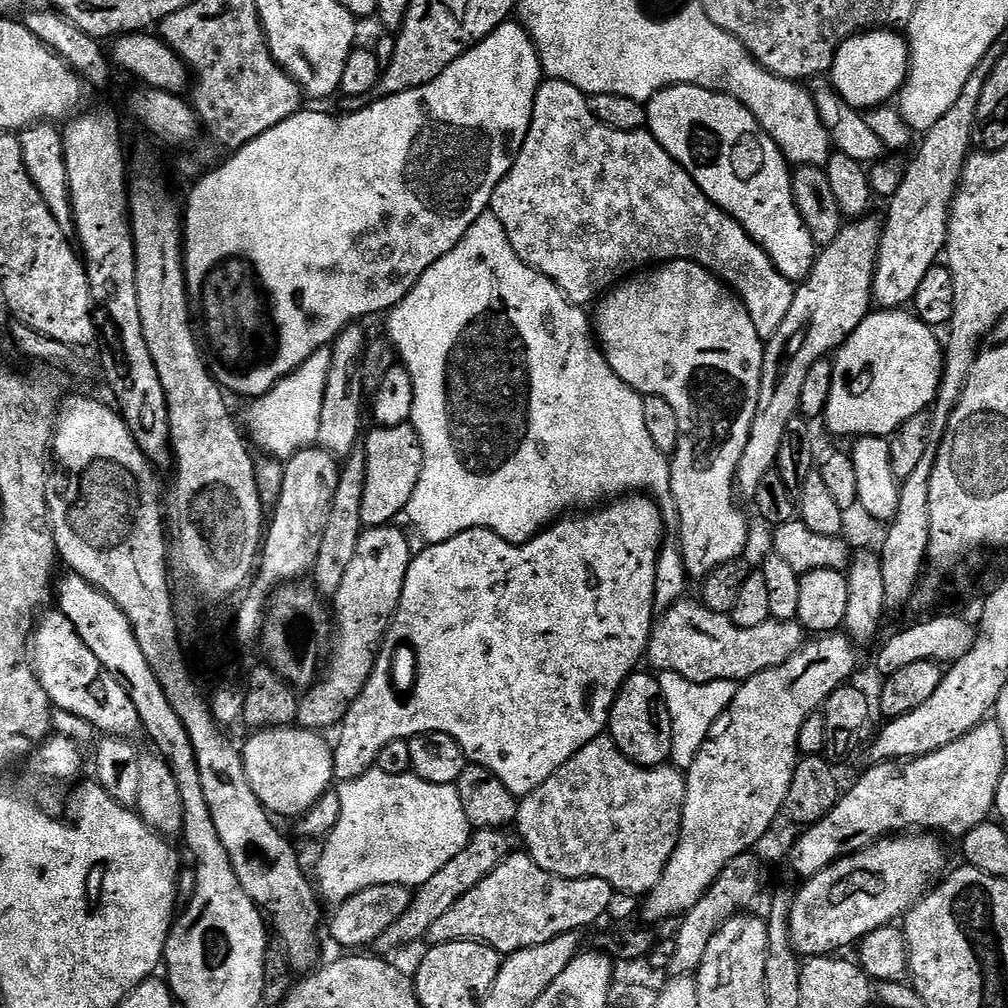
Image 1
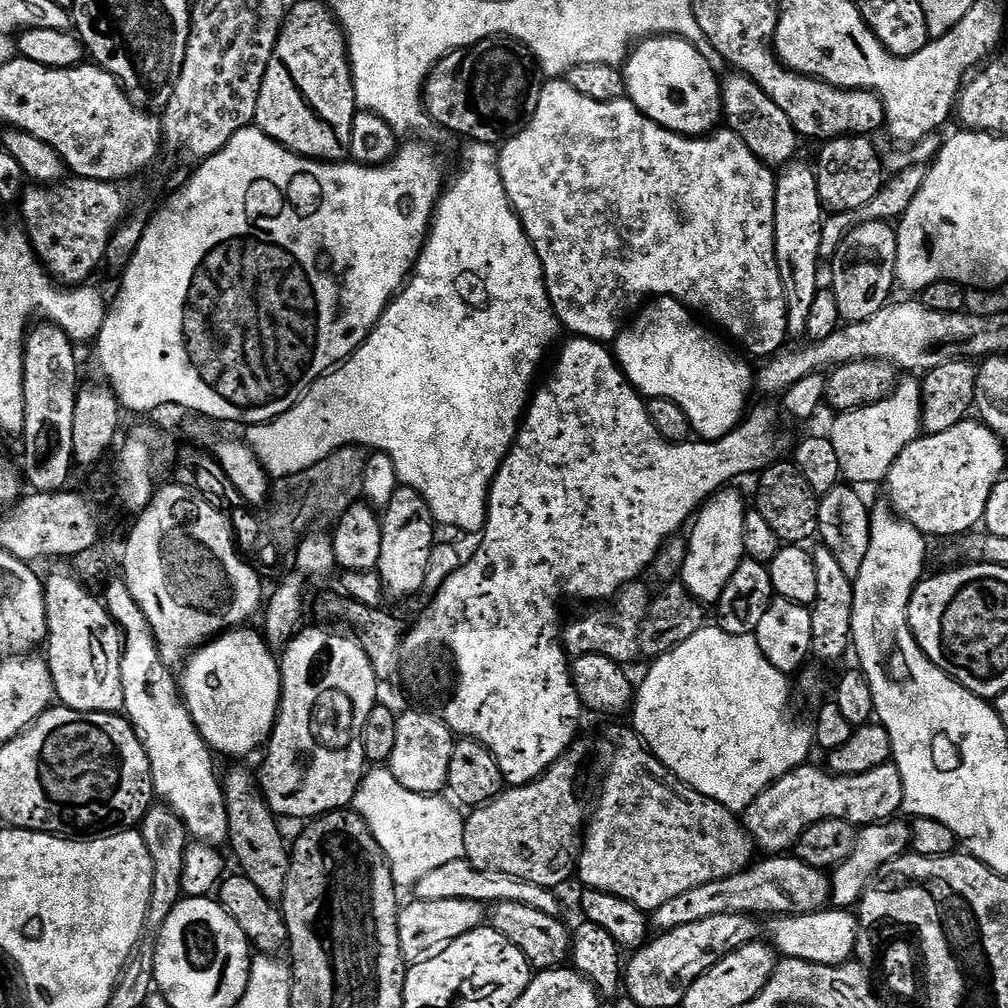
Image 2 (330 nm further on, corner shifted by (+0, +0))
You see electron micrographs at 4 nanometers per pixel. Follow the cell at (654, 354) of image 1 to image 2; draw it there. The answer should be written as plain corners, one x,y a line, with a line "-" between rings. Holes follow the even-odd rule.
658,296
649,299
639,309
635,319
616,337
614,355
620,369
627,376
628,383
641,396
670,398
678,402
678,406
686,410
686,418
692,424
693,433
701,441
711,442
733,432
745,419
746,409
749,407
748,395
751,394
752,388
754,392
754,372
748,369
747,359
744,361
731,356
727,346
718,337
711,336
699,322
701,323
691,308
674,298

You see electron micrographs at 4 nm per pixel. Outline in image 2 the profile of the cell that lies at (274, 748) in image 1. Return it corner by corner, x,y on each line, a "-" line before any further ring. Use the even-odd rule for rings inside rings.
241,626
233,628
227,632
220,633
219,636
208,641
207,644
198,648
191,656
190,664
184,668
184,680
182,676
182,699
188,705
188,712
192,716
193,722
196,724
196,729
202,734
202,738
208,743
209,748
213,753
224,756
248,756
251,752
259,753
261,749
267,745
272,729
276,727
276,717
280,715
280,706
282,703
282,677
280,675
280,660
276,656
273,649
270,647
267,639
259,631
256,632
252,626

